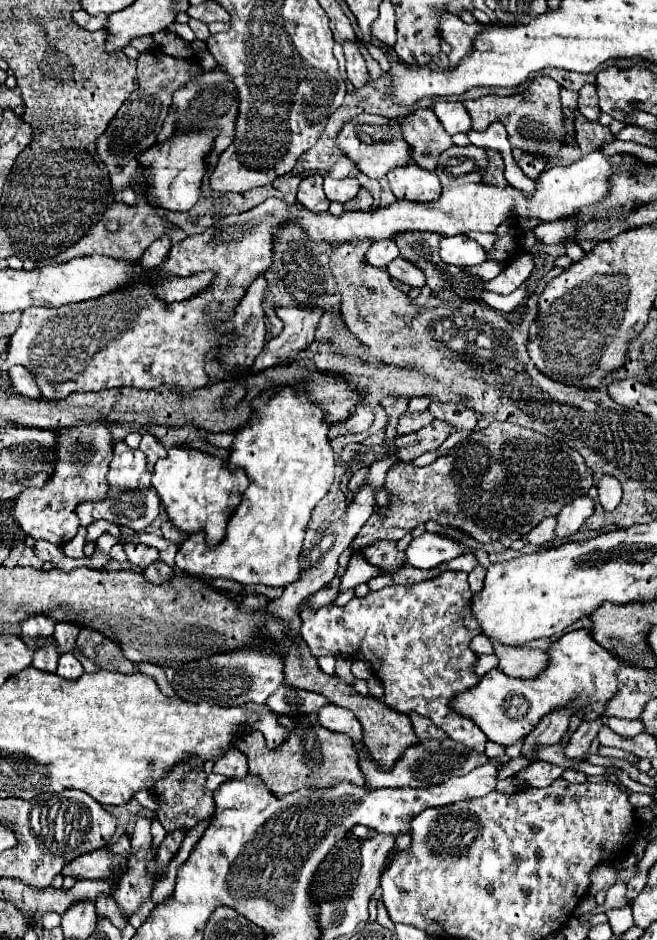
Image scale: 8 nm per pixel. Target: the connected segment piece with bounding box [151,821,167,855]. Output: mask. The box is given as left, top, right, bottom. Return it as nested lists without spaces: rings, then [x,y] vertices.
[[[153,821],[153,823],[151,823],[151,837],[153,837],[151,845],[153,845],[153,853],[155,853],[155,855],[157,855],[159,843],[165,839],[165,835],[167,835],[167,831],[165,831],[157,821]]]

